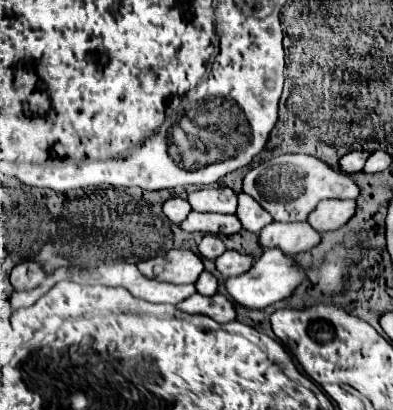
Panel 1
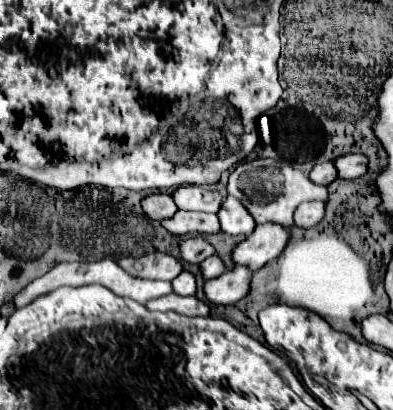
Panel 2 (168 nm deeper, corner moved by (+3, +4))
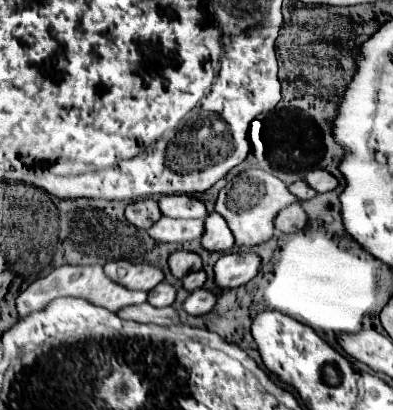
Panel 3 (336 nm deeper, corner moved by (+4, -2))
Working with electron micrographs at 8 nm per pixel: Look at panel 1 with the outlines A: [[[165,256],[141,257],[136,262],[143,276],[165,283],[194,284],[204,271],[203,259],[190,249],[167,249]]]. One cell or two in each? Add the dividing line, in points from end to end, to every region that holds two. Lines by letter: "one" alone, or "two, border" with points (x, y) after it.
A: one

